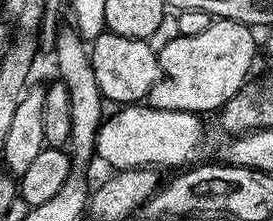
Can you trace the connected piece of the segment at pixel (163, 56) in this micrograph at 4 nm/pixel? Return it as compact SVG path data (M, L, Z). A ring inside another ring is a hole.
M213 19L210 30L202 34L180 35L158 53L161 78L150 90L147 103L162 110L215 113L249 79L252 59L256 56L253 29L236 20Z

